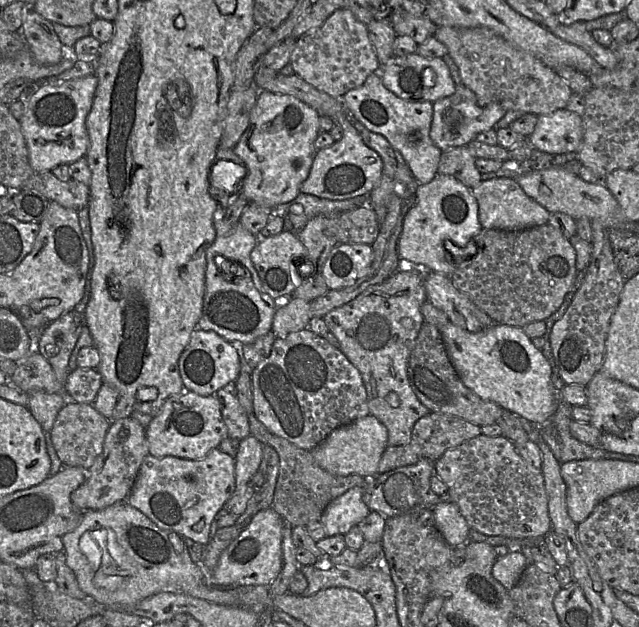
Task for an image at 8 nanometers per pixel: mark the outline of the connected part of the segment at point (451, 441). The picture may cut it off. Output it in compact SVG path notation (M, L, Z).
M430 412L415 423L409 444L388 446L385 449L378 464L378 474L388 472L398 467L415 464L423 458L436 462L445 451L455 448L465 441L475 438L481 434L481 427L460 417Z

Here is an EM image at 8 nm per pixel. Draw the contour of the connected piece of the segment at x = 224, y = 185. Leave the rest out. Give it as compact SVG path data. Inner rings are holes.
M227 159L214 160L211 166L209 193L217 202L224 201L233 192L240 194L237 187L240 178L245 177L247 169L244 164L237 165Z

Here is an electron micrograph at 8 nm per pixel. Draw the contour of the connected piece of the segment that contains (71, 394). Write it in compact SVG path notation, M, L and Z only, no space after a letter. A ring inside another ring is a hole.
M77 367L68 375L64 394L73 402L91 404L102 384L103 378L97 369Z

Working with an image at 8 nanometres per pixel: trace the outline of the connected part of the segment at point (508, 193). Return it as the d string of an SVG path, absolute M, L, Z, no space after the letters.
M494 178L480 182L471 190L478 203L479 223L483 229L520 231L547 224L550 213L527 196L512 178Z

